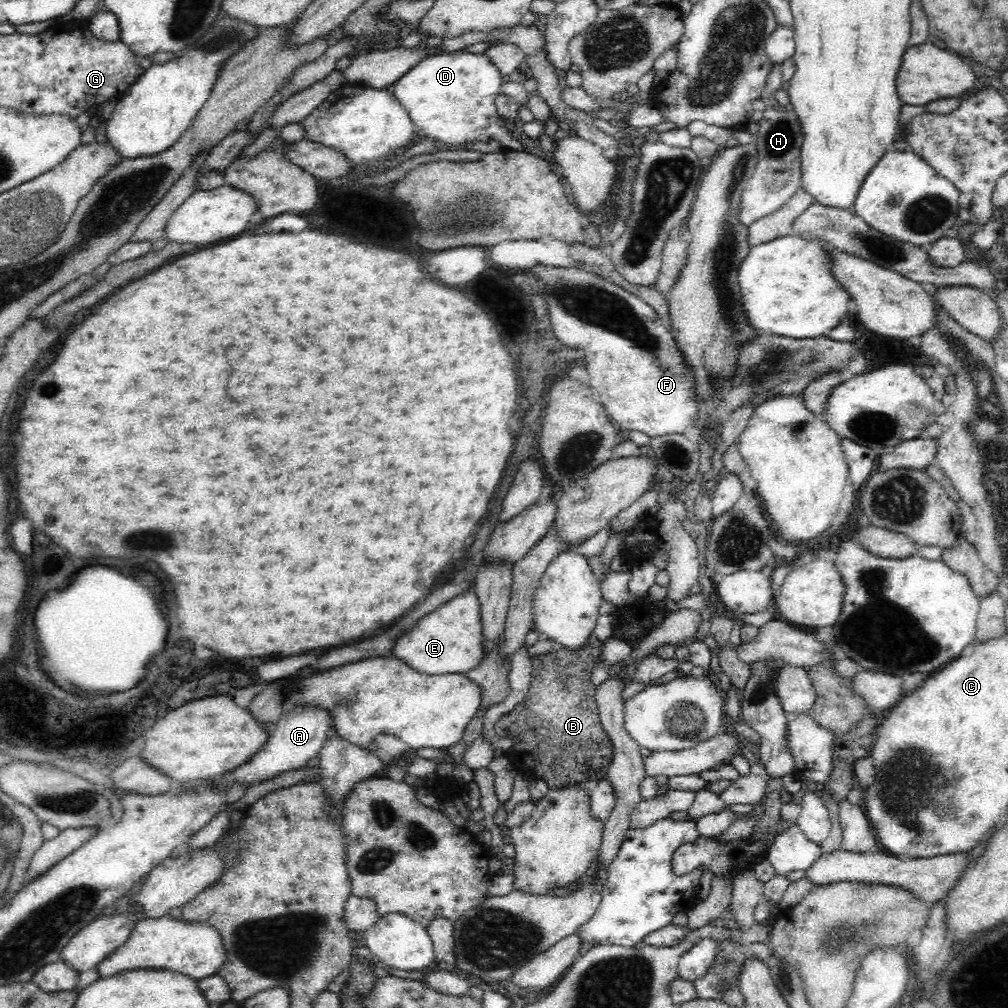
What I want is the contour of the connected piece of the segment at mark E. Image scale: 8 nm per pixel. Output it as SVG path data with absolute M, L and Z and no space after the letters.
M470 590L444 602L440 608L420 618L418 624L400 636L392 646L392 656L404 663L410 670L426 676L460 674L473 669L482 658L482 623L479 621L478 598Z

